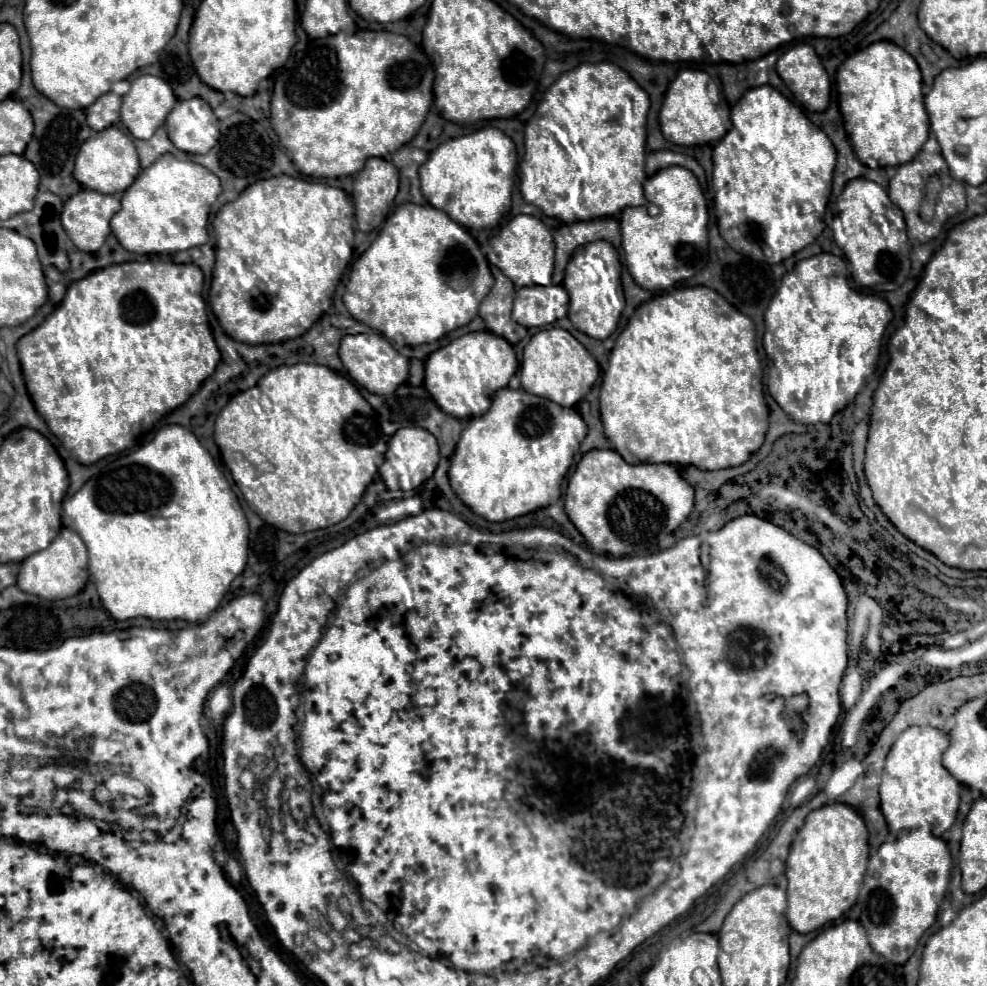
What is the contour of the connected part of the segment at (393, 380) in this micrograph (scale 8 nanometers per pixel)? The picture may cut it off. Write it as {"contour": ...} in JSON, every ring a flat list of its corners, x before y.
{"contour":[[363,333,363,335,345,335,339,347,339,357,349,373,349,377,377,395,391,395,399,385,403,385,409,377,409,359,391,347,391,343,379,333]]}

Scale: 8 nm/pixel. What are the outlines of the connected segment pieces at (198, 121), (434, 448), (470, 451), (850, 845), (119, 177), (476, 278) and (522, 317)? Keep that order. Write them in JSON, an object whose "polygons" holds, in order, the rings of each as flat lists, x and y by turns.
{"polygons":[[[199,97,179,101,167,115,165,127,175,147,185,153,207,153,219,139,217,117]],[[405,427,399,429,391,439,389,439,389,449,385,453,385,463,381,465,379,473,385,481,385,485,389,489,417,489,419,485,423,485,435,471,439,463,439,445,437,439,419,427]],[[499,389,489,411,469,419,461,433,449,469,451,487,457,497,467,507,471,507,473,513,485,517,487,521,507,521,547,507,561,497,561,481,567,475,573,463,573,453,579,449,585,435,587,425,575,409,555,405,553,401,547,401,543,397,525,393,523,389]],[[823,805,821,809,807,815,805,825,797,831,797,837,791,845,785,867,785,875,789,881,787,921,791,929,795,929,797,933,811,933,839,919,855,905,867,871,867,839,867,827,861,815,851,805]],[[111,125,99,133,93,133,79,149,79,157,75,159,75,179,85,187,99,193,123,193,139,175,139,157,133,145,133,139,119,127]],[[405,203,395,209,371,247,353,263,343,303,357,321,383,333,389,341,397,345,421,345,467,325,477,315,491,285,493,275,489,263,465,227,431,205]],[[563,285,519,287,513,303,513,317,523,327,543,327,565,317,569,295]]]}

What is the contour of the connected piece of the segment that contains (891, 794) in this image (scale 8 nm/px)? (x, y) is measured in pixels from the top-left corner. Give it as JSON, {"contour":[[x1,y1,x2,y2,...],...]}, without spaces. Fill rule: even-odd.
{"contour":[[909,727,893,743,881,783,881,811,893,835,927,827,935,837,941,837,955,823,961,783,941,763,947,745,949,735,935,727]]}

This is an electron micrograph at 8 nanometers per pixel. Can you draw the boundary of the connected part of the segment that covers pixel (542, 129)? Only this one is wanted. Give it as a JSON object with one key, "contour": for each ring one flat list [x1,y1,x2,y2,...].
{"contour":[[583,63,567,73,563,73,545,93,545,97,539,103,536,113,526,123,524,132,525,154,523,161,519,163,519,179,521,179,521,193,527,203,533,203,539,207,547,217,557,217,563,223,575,223,575,221,589,221,597,217,613,217,621,213,625,207,635,207,643,205,643,181,647,179,645,175,645,121,649,111,649,95,625,73,621,67,613,63]]}

